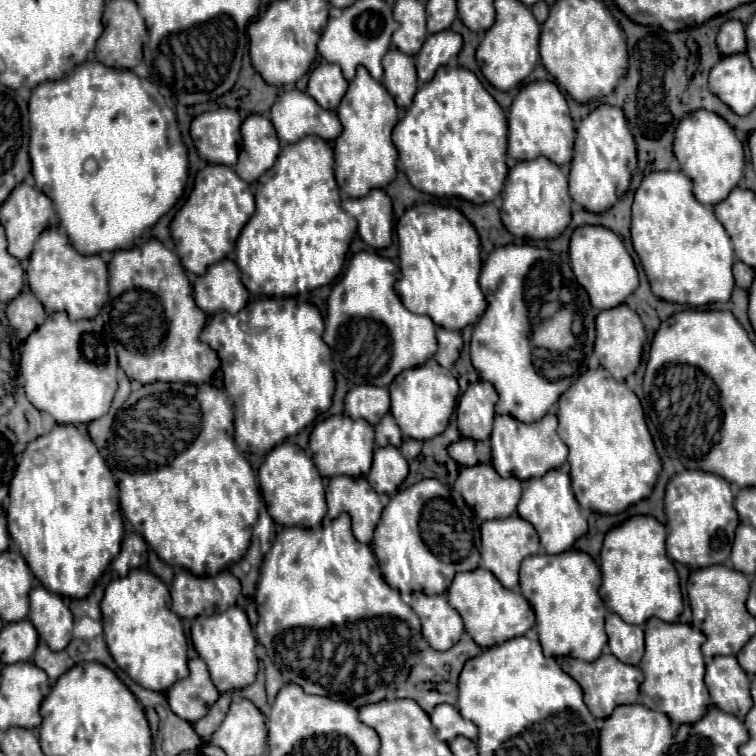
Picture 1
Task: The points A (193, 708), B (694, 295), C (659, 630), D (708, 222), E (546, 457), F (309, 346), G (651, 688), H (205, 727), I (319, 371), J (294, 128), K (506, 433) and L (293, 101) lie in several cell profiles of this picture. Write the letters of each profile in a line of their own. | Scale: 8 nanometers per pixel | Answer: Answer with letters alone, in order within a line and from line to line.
A
B D
C G
E K
F I
H
J L

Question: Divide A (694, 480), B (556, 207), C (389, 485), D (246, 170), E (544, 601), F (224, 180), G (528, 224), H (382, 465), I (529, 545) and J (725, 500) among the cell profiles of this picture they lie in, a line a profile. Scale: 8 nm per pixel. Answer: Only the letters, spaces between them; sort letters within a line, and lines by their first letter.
A J
B G
C H
D
E
F
I

